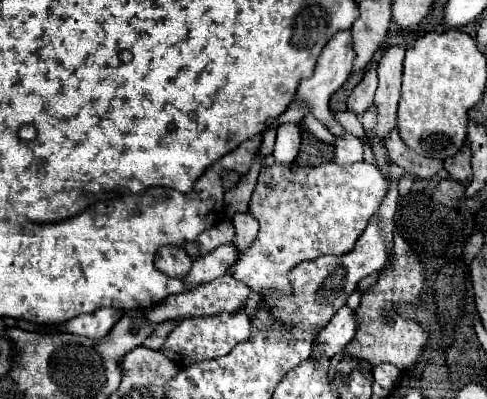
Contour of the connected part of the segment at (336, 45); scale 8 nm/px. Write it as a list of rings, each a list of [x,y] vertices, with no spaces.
[[[345,31],[345,33],[337,33],[329,45],[325,45],[325,51],[321,53],[319,57],[319,63],[317,63],[317,69],[315,73],[309,77],[309,79],[303,79],[299,81],[299,87],[297,87],[297,93],[293,97],[293,101],[301,101],[307,105],[309,113],[313,117],[317,117],[323,125],[329,127],[329,131],[337,136],[343,136],[345,129],[333,119],[331,111],[329,111],[329,97],[347,81],[349,73],[351,73],[351,67],[353,67],[353,59],[355,59],[355,51],[351,47],[351,31]]]

